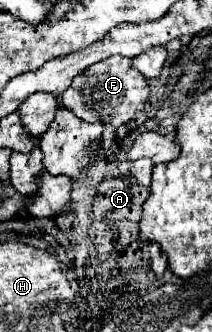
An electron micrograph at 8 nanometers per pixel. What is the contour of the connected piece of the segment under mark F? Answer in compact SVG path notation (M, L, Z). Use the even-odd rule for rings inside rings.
M110 56L100 64L92 64L72 80L68 90L62 92L62 104L84 122L102 122L114 128L126 126L136 118L138 112L144 110L144 104L150 96L148 80L134 70L130 62L132 60L124 56Z

